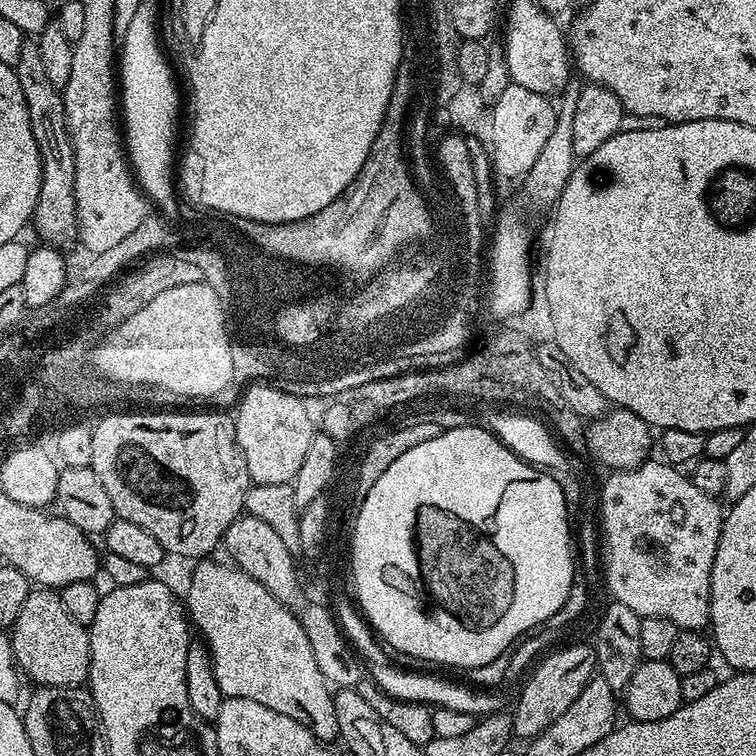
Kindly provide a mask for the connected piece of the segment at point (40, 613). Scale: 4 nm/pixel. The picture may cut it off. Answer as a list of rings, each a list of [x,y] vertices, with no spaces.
[[[33,587],[11,626],[10,635],[16,665],[27,679],[29,676],[33,680],[33,685],[71,688],[87,681],[90,670],[88,628],[70,618],[70,613],[62,606],[59,591]]]

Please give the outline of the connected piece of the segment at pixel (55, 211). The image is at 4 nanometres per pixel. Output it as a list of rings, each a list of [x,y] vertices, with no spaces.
[[[25,39],[22,58],[14,65],[18,86],[22,86],[22,98],[26,98],[26,110],[30,114],[30,130],[38,142],[42,162],[42,190],[38,194],[38,206],[34,217],[34,228],[48,246],[65,246],[78,236],[80,223],[76,213],[74,198],[74,150],[72,139],[68,137],[68,123],[64,109],[64,93],[50,83],[38,54],[35,39]]]

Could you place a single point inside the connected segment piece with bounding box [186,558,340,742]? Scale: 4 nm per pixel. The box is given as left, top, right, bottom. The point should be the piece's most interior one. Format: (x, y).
(259, 648)

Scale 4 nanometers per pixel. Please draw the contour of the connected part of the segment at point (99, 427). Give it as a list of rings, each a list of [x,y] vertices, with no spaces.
[[[116,410],[111,414],[104,414],[97,424],[94,424],[92,433],[94,434],[94,458],[92,459],[92,469],[94,474],[102,481],[102,487],[106,489],[106,494],[110,497],[110,506],[114,506],[117,517],[126,522],[134,522],[142,526],[142,530],[147,530],[149,534],[154,534],[158,542],[162,542],[165,553],[176,556],[196,556],[204,558],[215,548],[221,547],[226,530],[244,512],[244,499],[250,487],[248,471],[244,455],[240,452],[240,447],[236,441],[236,422],[231,415],[223,416],[220,412],[150,412],[147,410]]]

